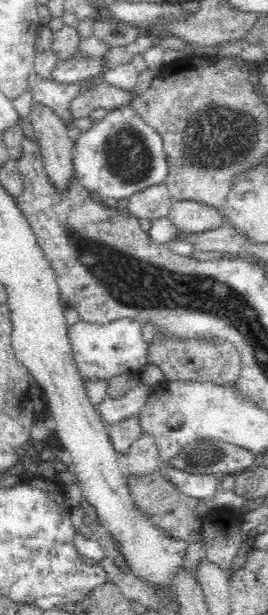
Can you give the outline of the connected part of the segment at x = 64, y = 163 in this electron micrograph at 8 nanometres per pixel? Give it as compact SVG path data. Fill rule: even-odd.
M33 102L29 118L42 149L44 171L57 190L66 194L70 186L69 178L74 176L71 133L54 110L44 104Z

